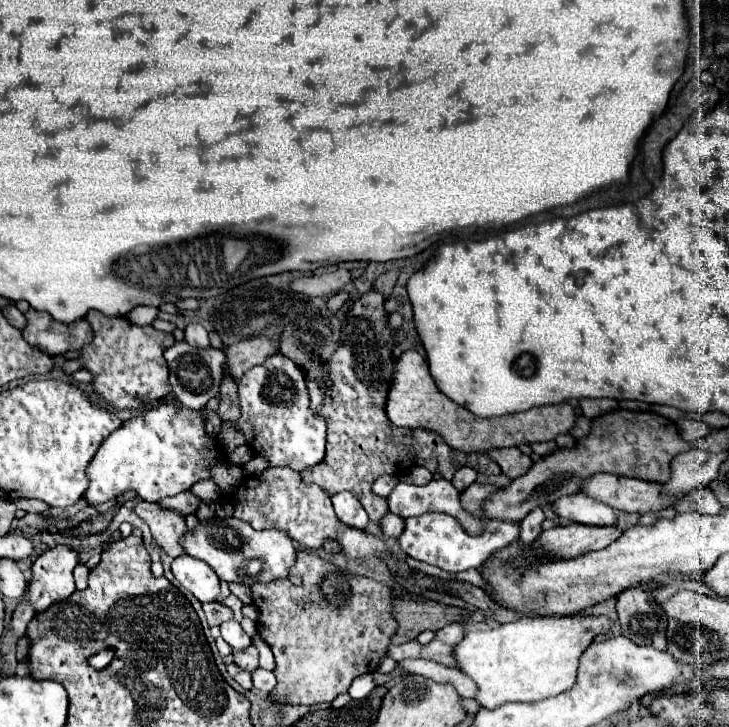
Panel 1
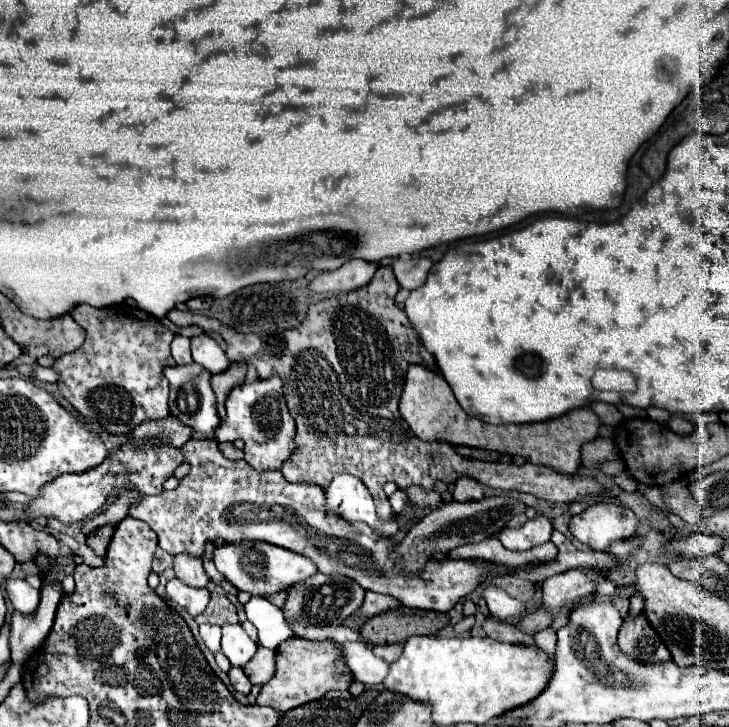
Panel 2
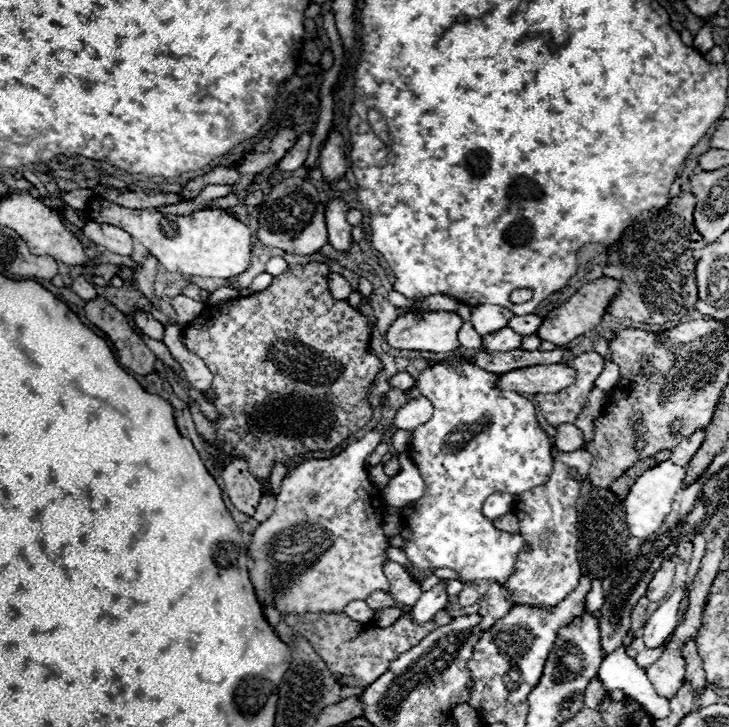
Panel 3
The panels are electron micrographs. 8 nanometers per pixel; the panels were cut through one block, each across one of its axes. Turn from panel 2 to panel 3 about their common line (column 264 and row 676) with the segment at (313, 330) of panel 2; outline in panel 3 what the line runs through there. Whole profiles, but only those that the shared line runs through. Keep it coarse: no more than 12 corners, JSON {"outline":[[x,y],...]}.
{"outline":[[446,610],[392,626],[336,614],[284,616],[338,684],[366,688]]}

